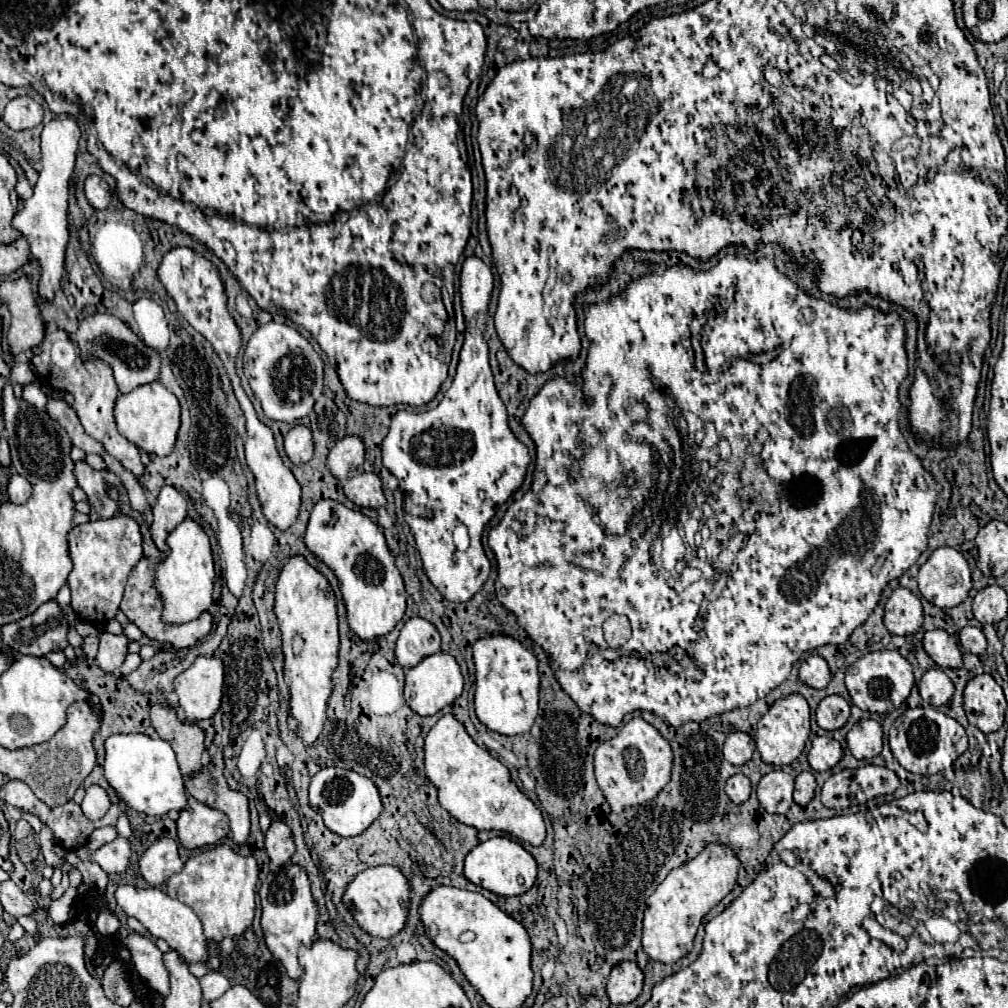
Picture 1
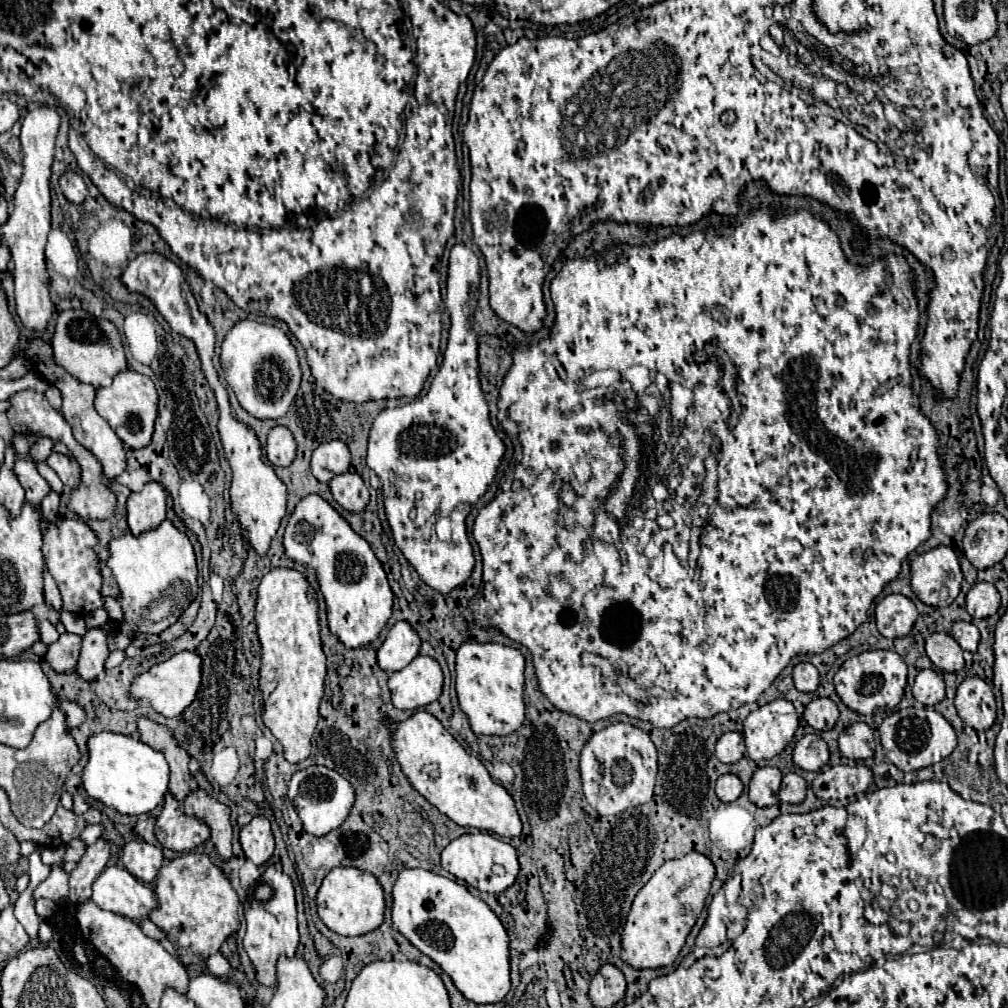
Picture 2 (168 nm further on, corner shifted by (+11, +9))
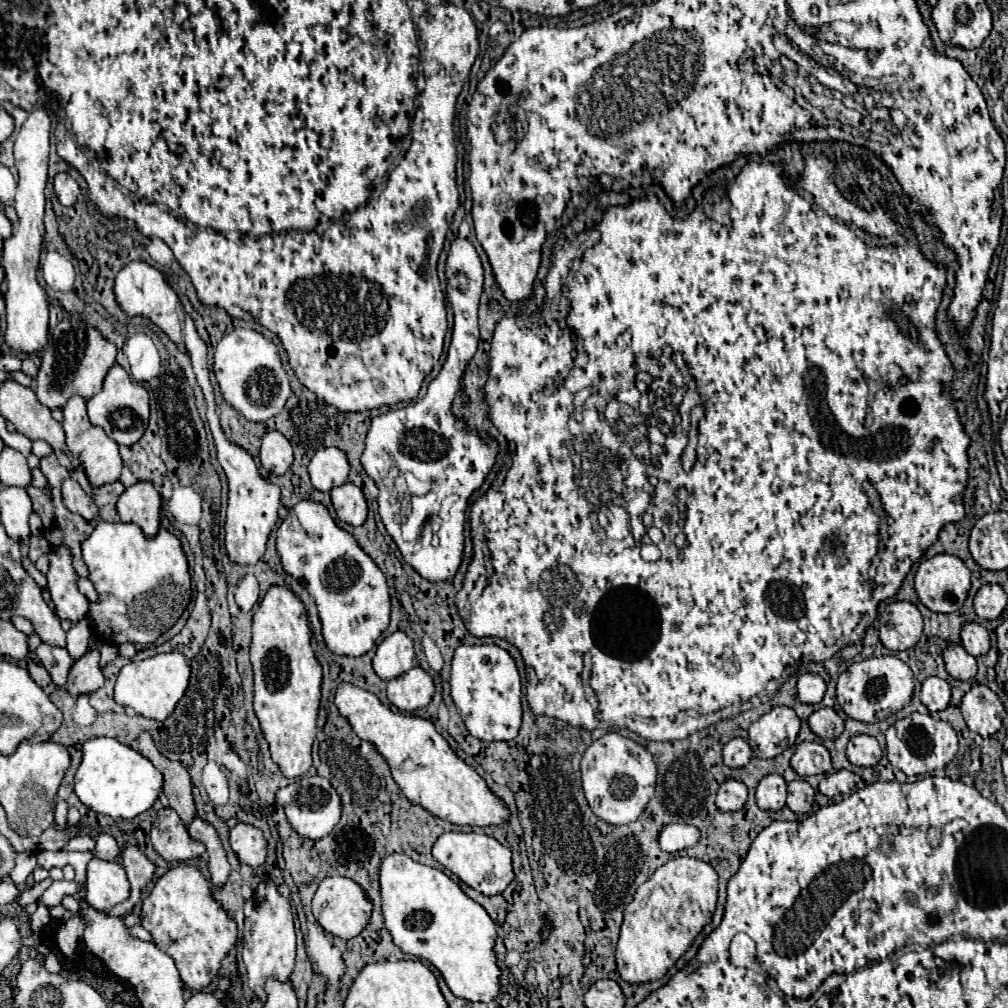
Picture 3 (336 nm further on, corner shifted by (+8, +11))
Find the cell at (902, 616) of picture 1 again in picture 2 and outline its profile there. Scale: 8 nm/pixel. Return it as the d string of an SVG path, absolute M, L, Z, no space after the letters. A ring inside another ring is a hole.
M890 594L876 606L876 628L884 638L906 636L918 618L918 610L910 598Z

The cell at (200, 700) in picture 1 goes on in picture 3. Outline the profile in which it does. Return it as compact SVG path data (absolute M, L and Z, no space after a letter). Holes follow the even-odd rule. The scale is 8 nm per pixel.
M181 652L157 654L141 662L131 662L121 668L115 684L115 702L137 710L145 718L167 720L179 700L185 696L191 678L191 662Z

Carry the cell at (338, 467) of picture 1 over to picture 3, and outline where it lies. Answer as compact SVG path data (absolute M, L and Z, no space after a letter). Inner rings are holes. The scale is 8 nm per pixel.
M339 448L319 450L309 462L309 476L311 484L321 492L329 492L331 488L341 486L349 476L349 462L345 452Z

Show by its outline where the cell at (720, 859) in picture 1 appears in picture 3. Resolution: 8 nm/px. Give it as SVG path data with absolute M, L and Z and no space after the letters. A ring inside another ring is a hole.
M673 858L637 888L633 902L625 908L621 936L617 942L617 970L625 982L639 984L657 980L681 958L717 906L717 872L697 858Z

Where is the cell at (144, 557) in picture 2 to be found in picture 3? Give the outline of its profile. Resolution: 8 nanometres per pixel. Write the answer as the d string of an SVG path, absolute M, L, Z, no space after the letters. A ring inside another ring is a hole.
M99 522L91 536L81 544L83 560L89 568L89 580L93 580L101 600L99 604L91 602L89 616L95 622L95 632L101 636L101 642L113 644L153 644L165 630L169 630L181 614L185 612L193 588L191 588L191 572L187 564L187 556L183 552L181 540L169 530L161 528L157 536L147 538L137 524L123 522Z

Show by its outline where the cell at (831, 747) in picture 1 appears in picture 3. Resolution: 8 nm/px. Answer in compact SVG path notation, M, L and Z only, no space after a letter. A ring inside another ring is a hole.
M801 742L791 758L791 768L803 778L825 774L831 770L829 750L821 742Z

